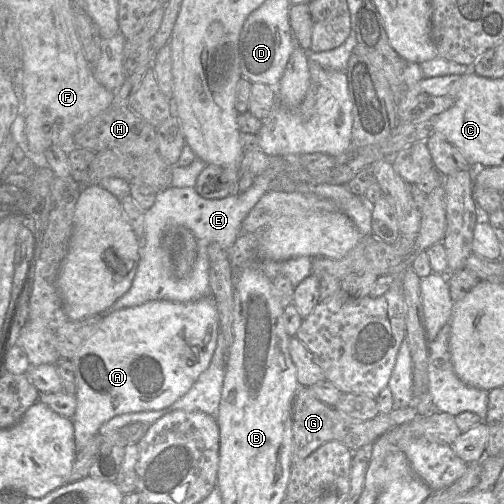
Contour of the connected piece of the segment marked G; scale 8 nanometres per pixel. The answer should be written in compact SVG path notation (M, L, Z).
M300 386L292 405L293 443L291 467L325 442L339 441L347 448L355 451L361 447L371 445L381 435L398 425L411 421L417 415L429 415L436 411L438 410L432 404L429 395L423 394L423 396L414 396L411 406L392 410L387 414L377 414L371 419L360 420L324 404L315 397L310 387Z

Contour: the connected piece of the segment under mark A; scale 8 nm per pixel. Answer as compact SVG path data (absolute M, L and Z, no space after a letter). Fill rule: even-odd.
M209 295L190 302L154 300L122 308L104 317L71 358L75 366L77 406L71 420L77 452L92 439L111 418L131 412L167 408L182 397L207 369L219 334L219 314Z

